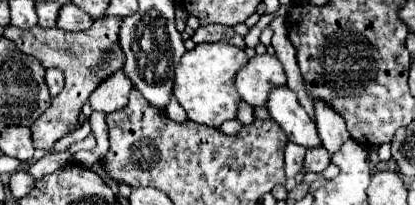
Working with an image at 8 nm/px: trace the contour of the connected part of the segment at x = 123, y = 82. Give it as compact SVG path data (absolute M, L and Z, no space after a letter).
M115 72L111 78L101 82L101 86L91 94L89 104L93 110L105 112L105 114L117 112L127 106L131 86L133 84L129 82L129 78L123 72Z

